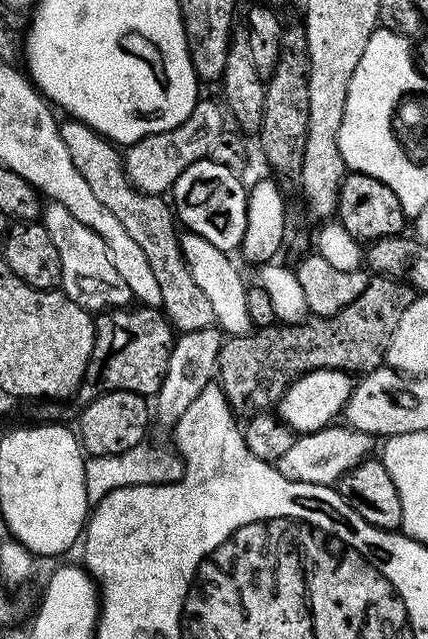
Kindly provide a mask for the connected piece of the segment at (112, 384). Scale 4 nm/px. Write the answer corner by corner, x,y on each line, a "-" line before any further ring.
116,307
95,317
95,346
79,385
77,401
80,406
109,391
133,391
142,397
155,395
166,379
173,326
155,307

